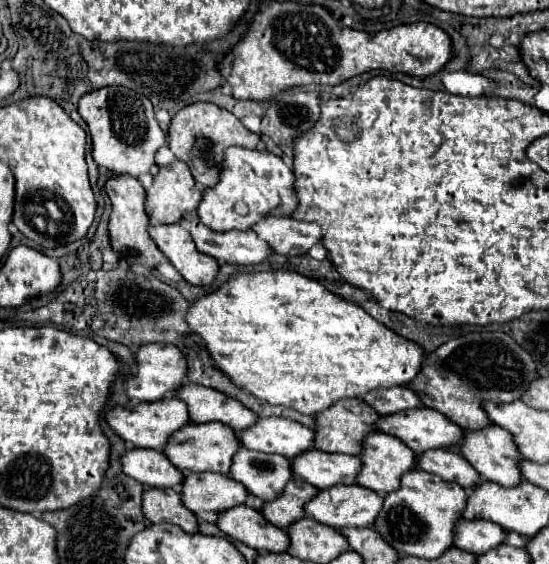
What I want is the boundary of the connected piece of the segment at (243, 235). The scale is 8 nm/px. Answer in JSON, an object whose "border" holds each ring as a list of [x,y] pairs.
{"border":[[[196,213],[184,215],[190,221],[190,233],[196,247],[202,253],[216,257],[220,263],[228,265],[256,265],[268,259],[274,251],[268,243],[264,243],[254,231],[226,231],[214,233],[210,231]]]}

